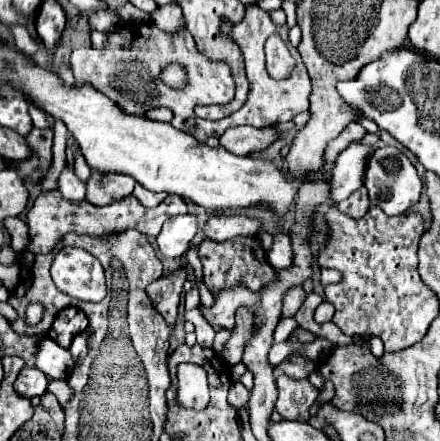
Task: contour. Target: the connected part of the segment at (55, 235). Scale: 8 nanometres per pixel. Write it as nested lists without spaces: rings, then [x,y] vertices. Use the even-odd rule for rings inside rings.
[[[58,189],[54,191],[44,191],[36,197],[34,205],[30,207],[30,211],[26,213],[26,225],[28,225],[28,245],[26,251],[40,255],[40,253],[50,253],[56,243],[62,239],[62,235],[74,231],[74,233],[82,233],[82,235],[94,235],[94,237],[102,237],[106,233],[114,233],[114,231],[124,231],[124,229],[138,229],[144,235],[152,235],[156,237],[162,229],[162,223],[168,217],[174,215],[184,215],[188,213],[188,205],[182,197],[178,195],[168,195],[158,207],[148,209],[142,203],[138,203],[138,199],[134,195],[128,195],[120,201],[114,201],[110,205],[104,207],[96,207],[88,201],[68,201],[62,197],[62,193]]]

